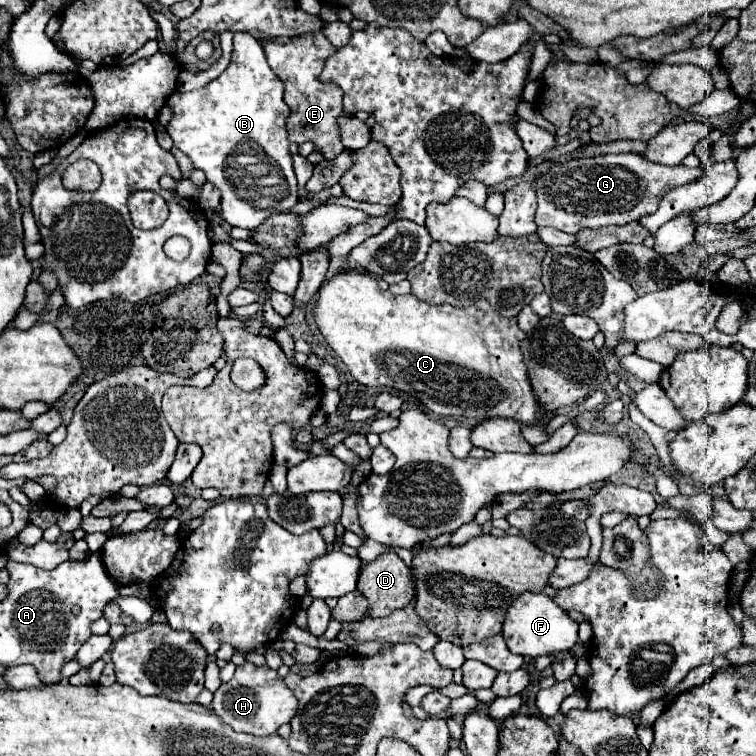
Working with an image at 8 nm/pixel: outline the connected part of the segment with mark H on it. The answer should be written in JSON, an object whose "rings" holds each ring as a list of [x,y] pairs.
{"rings":[[[244,663],[236,667],[236,675],[218,687],[214,693],[212,709],[218,713],[218,717],[232,725],[232,729],[242,731],[242,733],[252,733],[252,735],[272,735],[276,729],[284,723],[290,723],[298,709],[298,699],[294,693],[286,687],[284,679],[278,675],[278,671],[270,669],[268,665],[256,667],[252,663]]]}

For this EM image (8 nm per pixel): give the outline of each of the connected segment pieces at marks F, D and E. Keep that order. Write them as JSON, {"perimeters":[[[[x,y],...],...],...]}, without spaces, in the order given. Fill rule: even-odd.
{"perimeters":[[[[524,593],[508,607],[502,635],[512,653],[536,659],[540,655],[572,649],[578,643],[578,623],[574,623],[568,613],[550,599],[548,593]]],[[[384,551],[374,561],[362,561],[360,577],[358,577],[358,591],[368,599],[370,617],[386,617],[398,607],[408,605],[408,599],[414,597],[414,585],[410,577],[410,569],[394,551]]],[[[308,33],[296,39],[294,43],[288,45],[278,45],[278,43],[266,43],[264,53],[266,59],[272,67],[272,71],[282,79],[286,91],[284,91],[284,101],[290,107],[290,117],[286,121],[288,127],[288,137],[294,143],[304,143],[304,141],[314,141],[316,149],[324,153],[326,159],[334,159],[344,151],[344,145],[340,141],[336,117],[344,111],[342,109],[342,93],[336,89],[336,85],[320,83],[318,75],[324,67],[324,61],[334,53],[332,45],[328,45],[328,39],[320,33]]]]}

